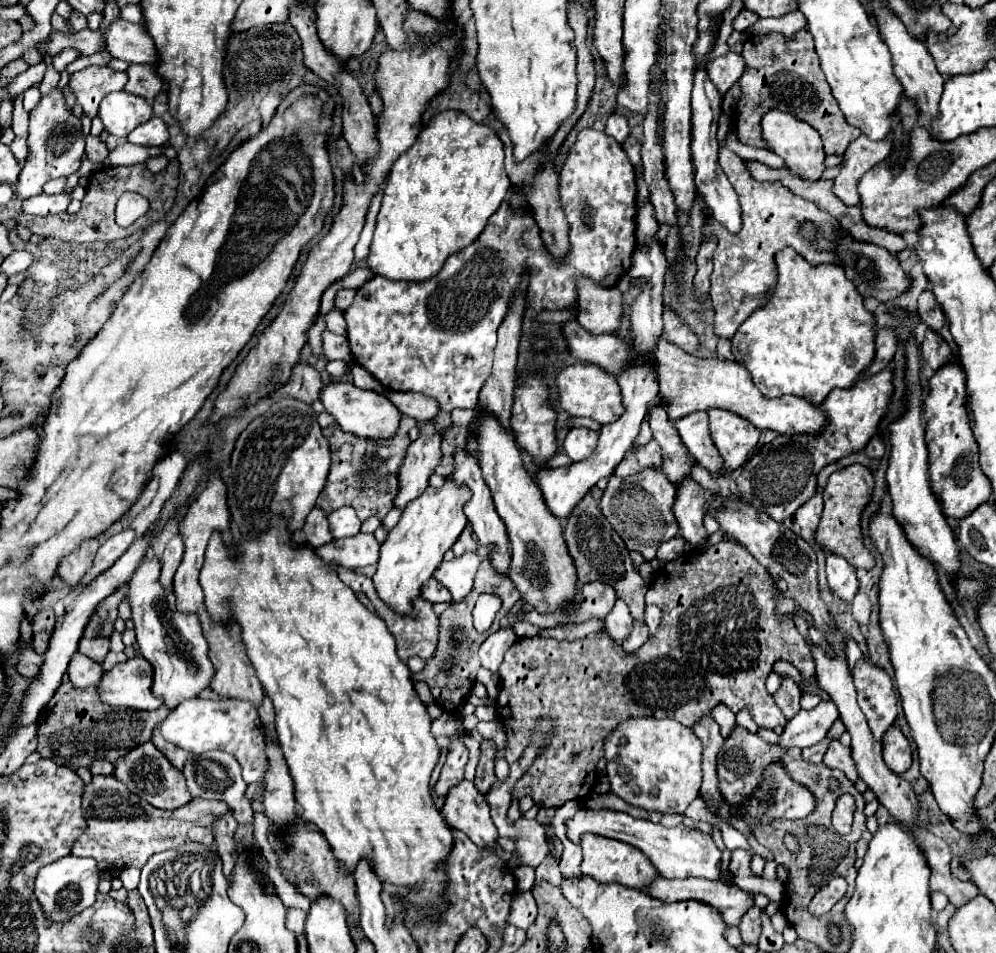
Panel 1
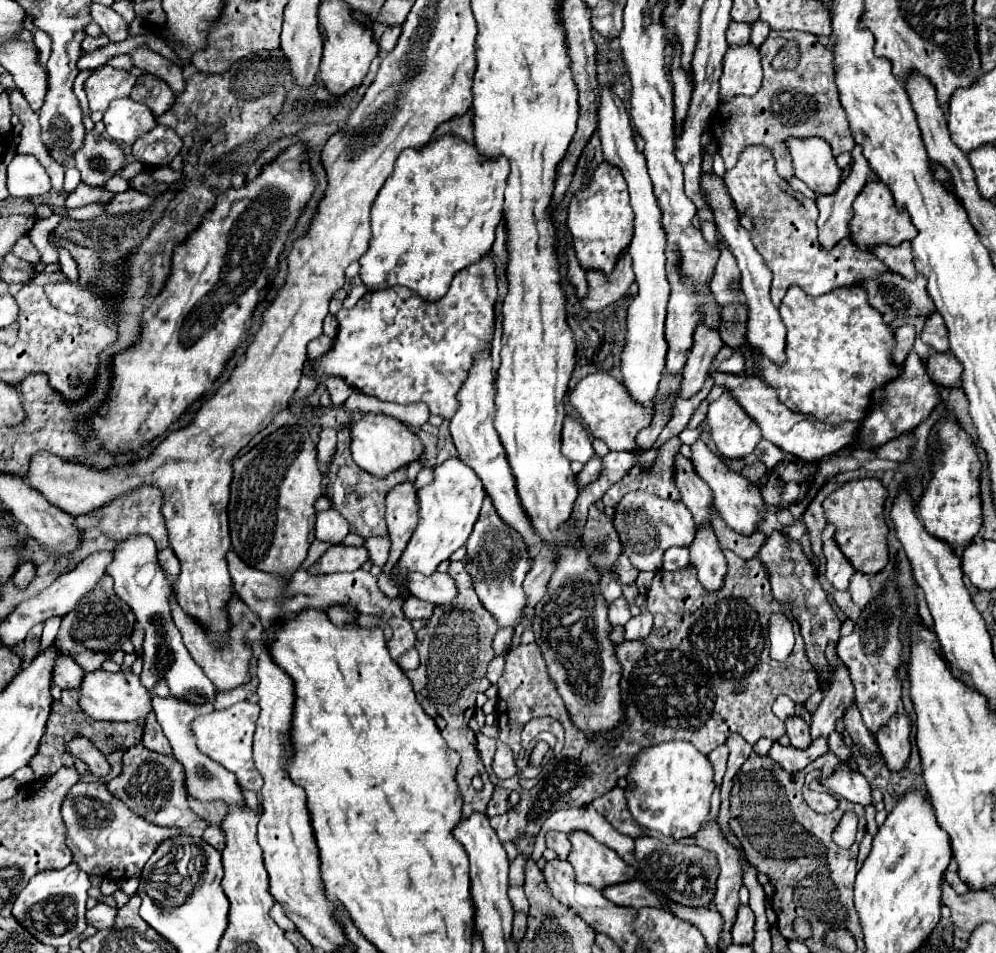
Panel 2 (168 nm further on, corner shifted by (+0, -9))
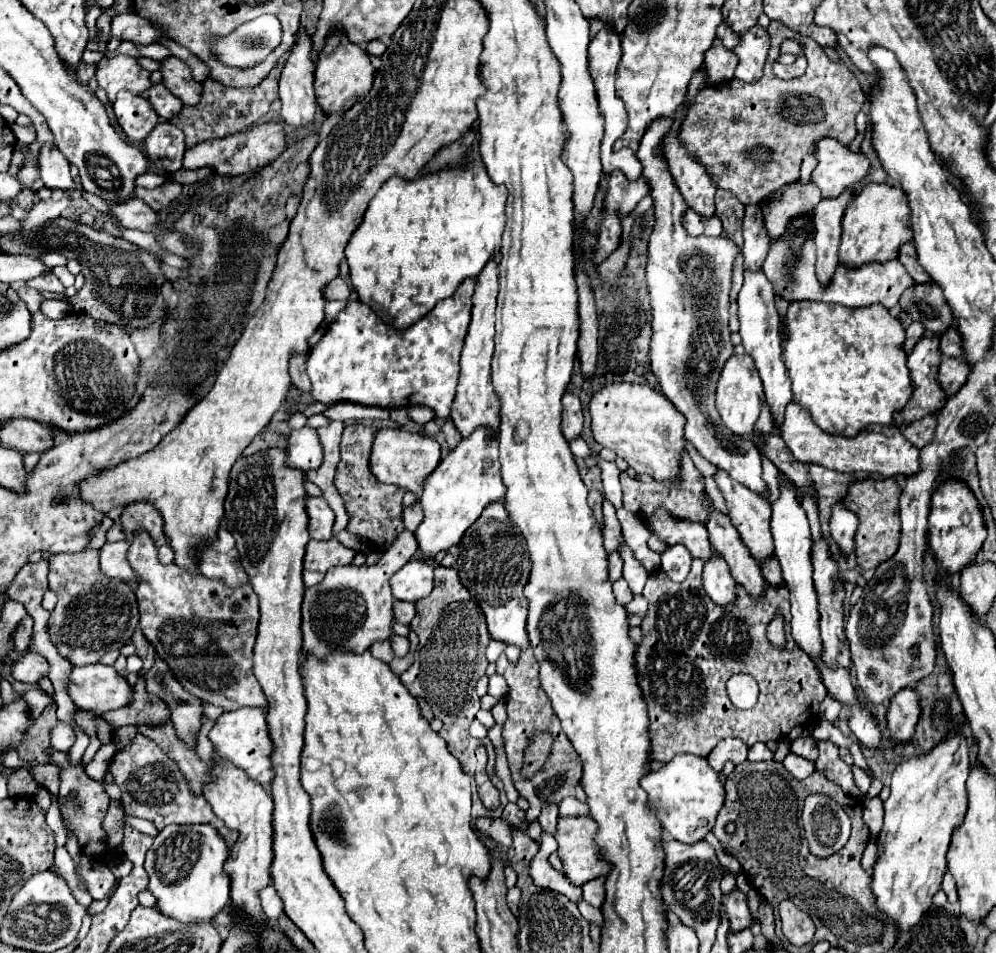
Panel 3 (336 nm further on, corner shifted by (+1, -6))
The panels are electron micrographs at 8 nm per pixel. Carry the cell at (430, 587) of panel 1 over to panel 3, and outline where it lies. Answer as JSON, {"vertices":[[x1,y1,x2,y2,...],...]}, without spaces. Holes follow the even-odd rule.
{"vertices":[[395,600,393,602,393,614,395,614,395,620,401,622,401,624,409,624,415,616,415,602,399,602]]}

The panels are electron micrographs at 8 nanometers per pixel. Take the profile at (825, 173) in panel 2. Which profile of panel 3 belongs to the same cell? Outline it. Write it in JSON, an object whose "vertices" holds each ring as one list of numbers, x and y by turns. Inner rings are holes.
{"vertices":[[821,138,815,142,813,156,817,158,817,166,811,172,811,182,821,190,823,198,837,198,845,188,853,188,869,168,869,160,863,154,855,154,845,146,839,146,839,142,833,138]]}

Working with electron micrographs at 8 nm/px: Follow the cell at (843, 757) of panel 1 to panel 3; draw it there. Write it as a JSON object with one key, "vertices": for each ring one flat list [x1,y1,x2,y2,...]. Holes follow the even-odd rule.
{"vertices":[[881,798,863,800,863,820,869,826,871,834,879,836,879,830,883,826,883,802,881,802]]}

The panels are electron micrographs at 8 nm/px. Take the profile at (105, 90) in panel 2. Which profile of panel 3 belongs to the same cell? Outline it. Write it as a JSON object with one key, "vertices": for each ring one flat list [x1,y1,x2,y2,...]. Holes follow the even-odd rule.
{"vertices":[[113,56,113,58,103,58,97,64,95,72,99,88,107,92,107,98,113,102,119,90,129,90,135,94,145,92,151,86,149,72,143,70,135,58,131,56]]}

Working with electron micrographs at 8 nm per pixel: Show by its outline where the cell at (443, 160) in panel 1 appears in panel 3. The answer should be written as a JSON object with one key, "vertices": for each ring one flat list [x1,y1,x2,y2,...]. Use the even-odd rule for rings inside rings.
{"vertices":[[461,160,433,174,421,174,413,180,391,176,369,202,359,230,351,236,345,256,351,268,351,282,359,300,375,310,385,308,395,328,405,328,423,318,439,300,449,298,467,276,477,276,501,244,505,228,507,188,495,186,485,174,481,160]]}

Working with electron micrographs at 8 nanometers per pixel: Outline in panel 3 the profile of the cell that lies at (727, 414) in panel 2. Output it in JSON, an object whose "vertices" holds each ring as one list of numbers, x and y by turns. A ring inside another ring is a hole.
{"vertices":[[747,354,731,356,727,360,727,366,723,366,723,374,719,376,715,396,717,396,717,412,723,420,723,424,737,436,749,436,759,418,765,394,763,394,763,384,761,384,759,372,755,370,755,364]]}

